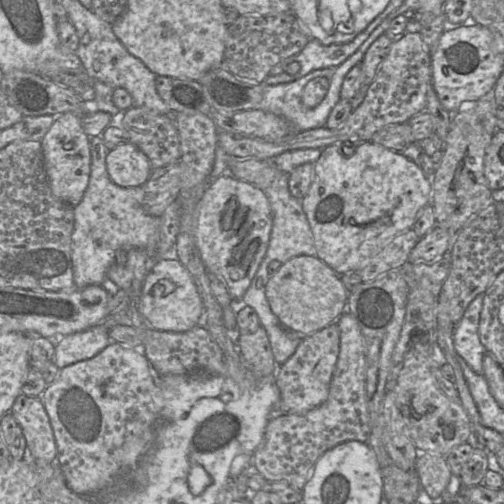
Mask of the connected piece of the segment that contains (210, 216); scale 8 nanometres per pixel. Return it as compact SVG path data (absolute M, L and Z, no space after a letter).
M229 174L214 179L197 205L195 240L199 256L208 272L224 280L235 301L242 299L266 254L272 225L265 193Z

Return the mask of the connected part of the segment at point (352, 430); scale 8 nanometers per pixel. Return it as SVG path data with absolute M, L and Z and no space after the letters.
M349 312L341 315L338 326L340 350L327 400L305 413L279 412L274 415L253 454L252 464L267 481L287 481L292 487L302 490L323 453L343 442L367 442L370 436L366 398L366 342L357 320Z

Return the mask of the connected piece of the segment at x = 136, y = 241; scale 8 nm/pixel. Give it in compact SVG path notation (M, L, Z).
M101 136L90 137L91 166L89 183L80 203L73 207L74 228L71 236L71 257L73 278L77 289L91 285L101 285L106 280L109 268L116 263L116 254L120 249L141 248L152 260L161 259L158 253L160 237L160 218L146 214L142 208L144 191L142 186L121 187L116 185L107 172L106 157L110 150Z

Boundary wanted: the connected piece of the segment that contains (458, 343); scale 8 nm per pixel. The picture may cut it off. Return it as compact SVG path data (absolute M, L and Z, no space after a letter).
M484 293L477 295L471 301L453 331L456 352L478 374L482 374L483 358L487 353L478 333L483 300Z

